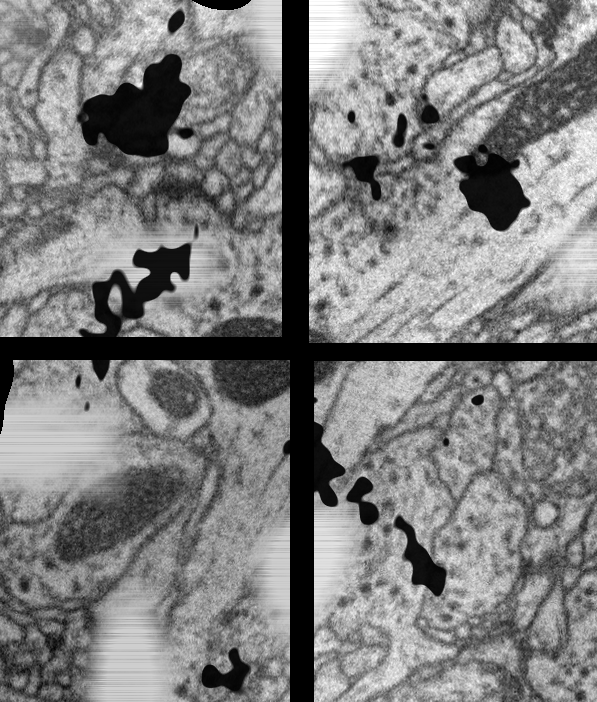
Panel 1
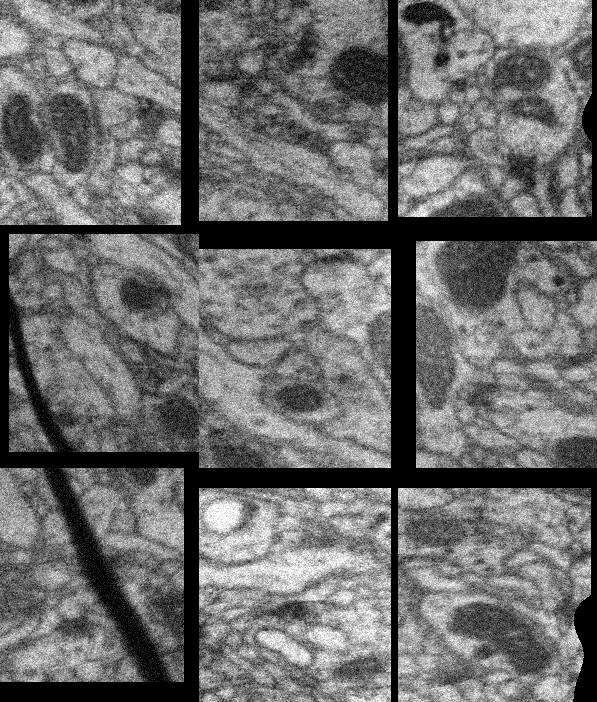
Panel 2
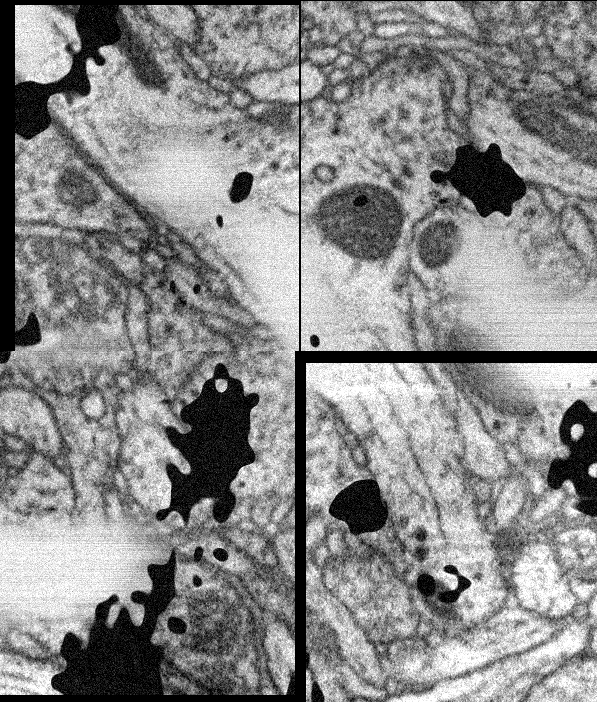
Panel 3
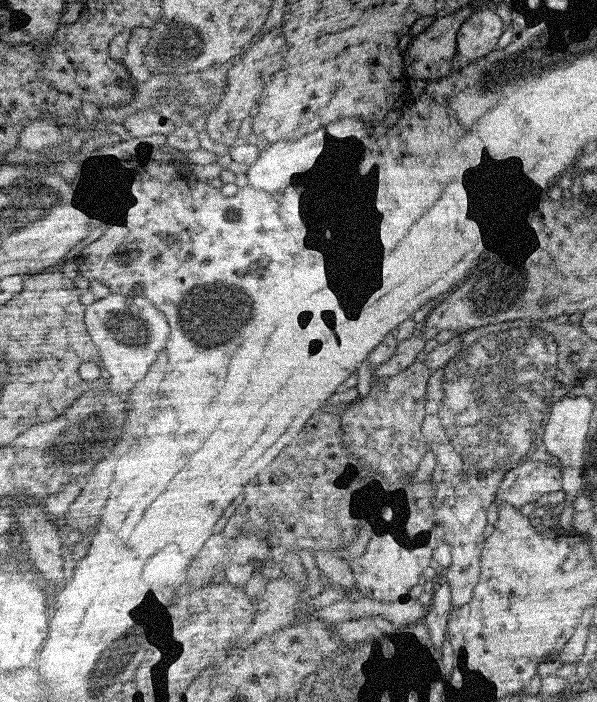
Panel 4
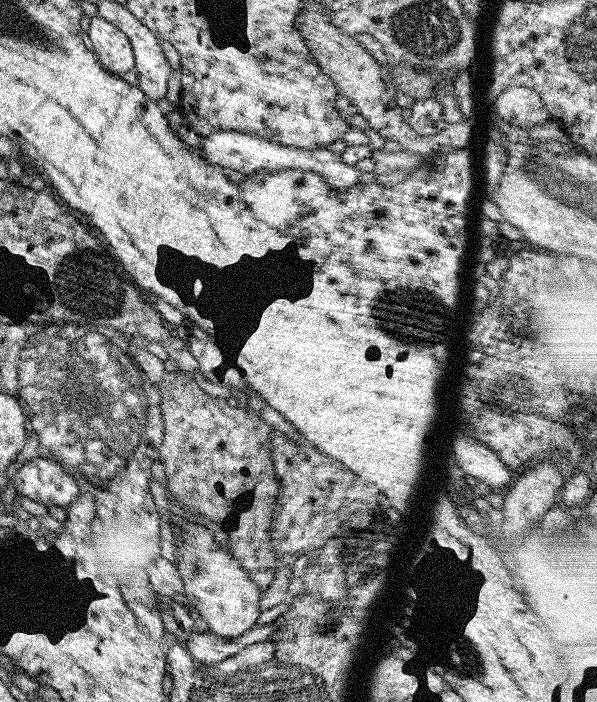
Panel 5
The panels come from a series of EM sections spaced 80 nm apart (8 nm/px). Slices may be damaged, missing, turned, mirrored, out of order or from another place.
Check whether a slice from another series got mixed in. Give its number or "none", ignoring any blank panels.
2

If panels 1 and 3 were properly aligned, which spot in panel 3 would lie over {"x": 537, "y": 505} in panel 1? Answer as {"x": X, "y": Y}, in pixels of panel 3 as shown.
{"x": 95, "y": 391}

